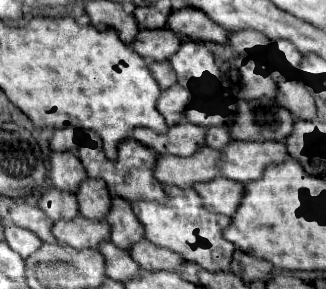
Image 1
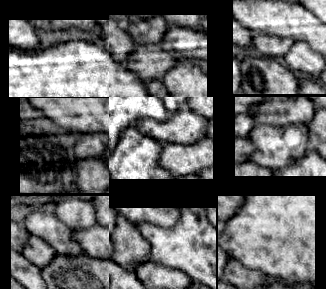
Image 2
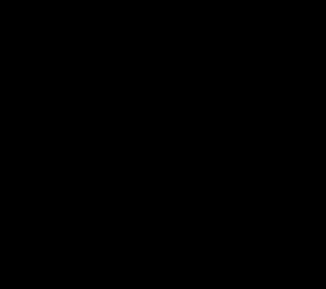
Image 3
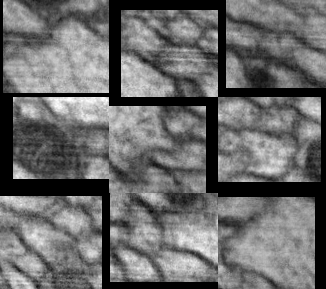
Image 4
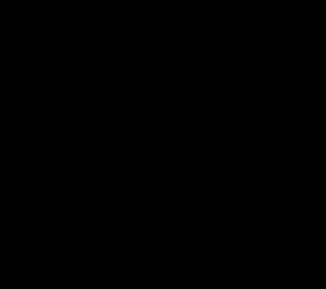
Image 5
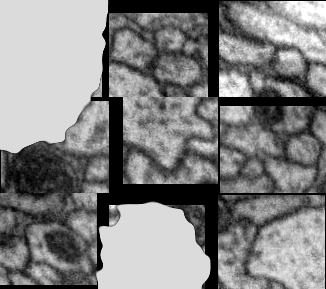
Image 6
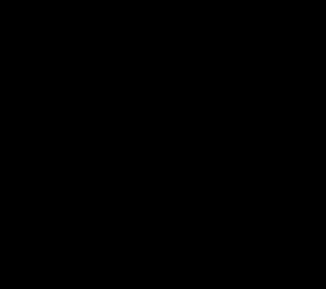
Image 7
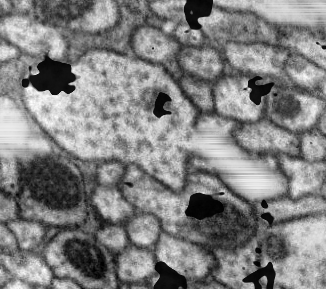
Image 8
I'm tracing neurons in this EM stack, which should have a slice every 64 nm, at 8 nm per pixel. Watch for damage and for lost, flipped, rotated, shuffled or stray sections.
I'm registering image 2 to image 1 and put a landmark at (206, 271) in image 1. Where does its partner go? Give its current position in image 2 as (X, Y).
(204, 286)

